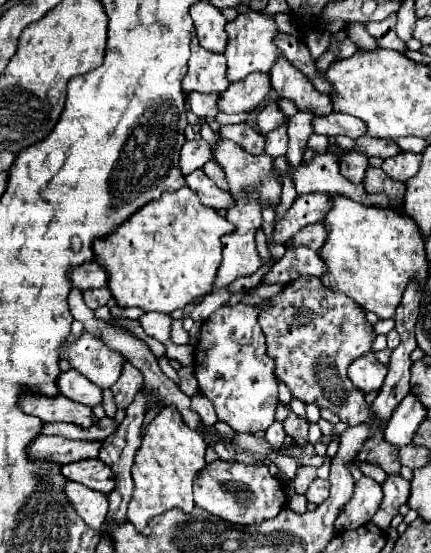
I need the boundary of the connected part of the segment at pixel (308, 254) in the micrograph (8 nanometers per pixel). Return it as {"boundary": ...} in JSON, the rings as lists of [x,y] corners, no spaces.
{"boundary":[[[310,248],[286,250],[284,258],[278,260],[268,274],[264,274],[264,284],[288,284],[298,276],[322,276],[326,272],[326,264],[318,260],[318,254]]]}

